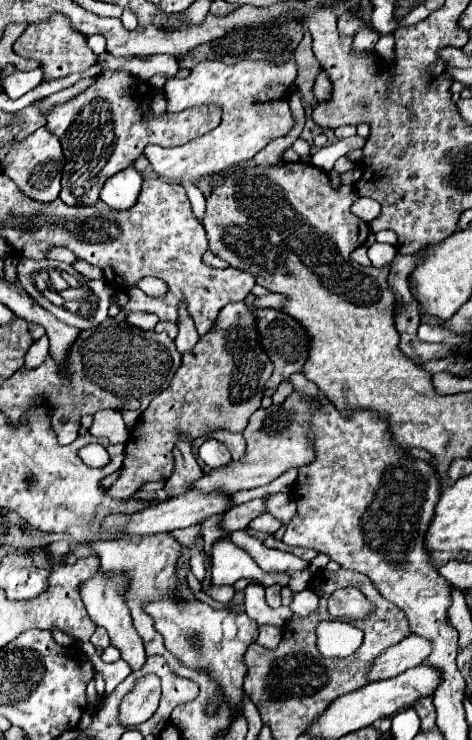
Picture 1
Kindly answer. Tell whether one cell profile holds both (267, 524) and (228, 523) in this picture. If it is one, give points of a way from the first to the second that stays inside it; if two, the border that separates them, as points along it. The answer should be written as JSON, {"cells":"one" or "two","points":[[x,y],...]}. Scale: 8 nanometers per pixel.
{"cells":"two","points":[[247,529],[248,525],[254,519],[259,518],[260,515],[263,515],[267,512]]}

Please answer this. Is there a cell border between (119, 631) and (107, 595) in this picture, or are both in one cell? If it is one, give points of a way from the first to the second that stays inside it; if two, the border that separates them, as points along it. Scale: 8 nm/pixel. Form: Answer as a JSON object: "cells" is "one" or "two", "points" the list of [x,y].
{"cells":"one","points":[[116,613]]}

